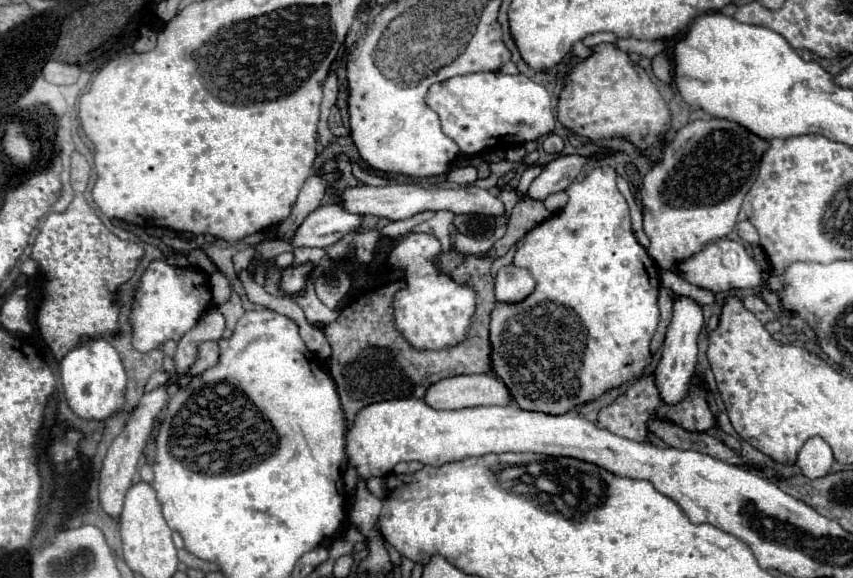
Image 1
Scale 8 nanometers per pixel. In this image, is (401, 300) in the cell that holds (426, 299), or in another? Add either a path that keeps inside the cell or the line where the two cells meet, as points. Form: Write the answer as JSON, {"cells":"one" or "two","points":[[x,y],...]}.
{"cells":"one","points":[[413,300]]}

